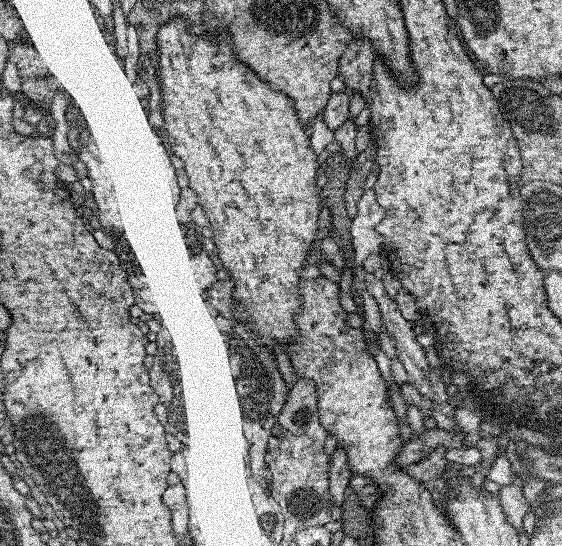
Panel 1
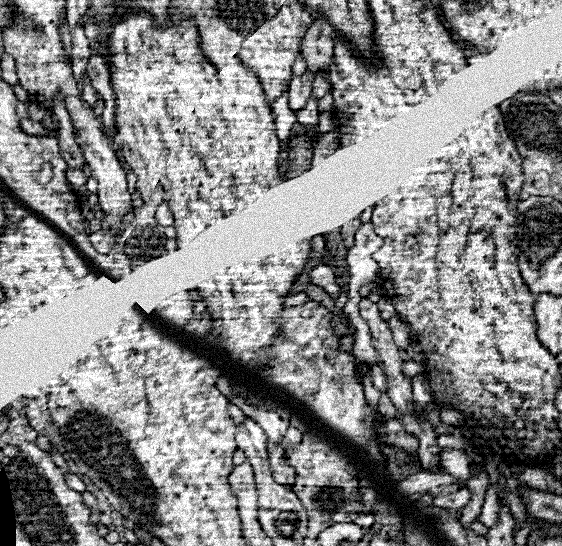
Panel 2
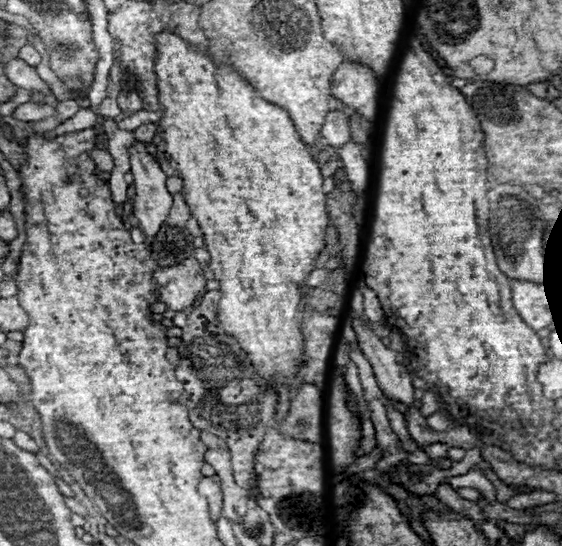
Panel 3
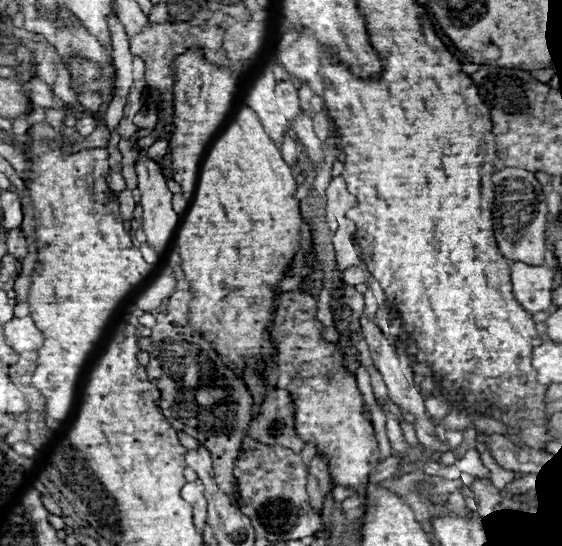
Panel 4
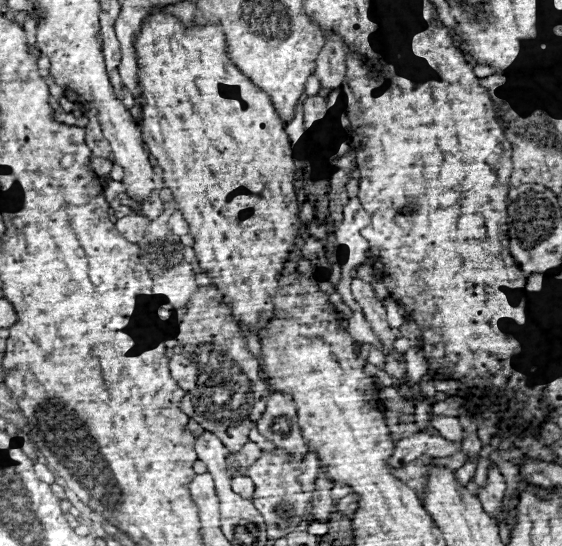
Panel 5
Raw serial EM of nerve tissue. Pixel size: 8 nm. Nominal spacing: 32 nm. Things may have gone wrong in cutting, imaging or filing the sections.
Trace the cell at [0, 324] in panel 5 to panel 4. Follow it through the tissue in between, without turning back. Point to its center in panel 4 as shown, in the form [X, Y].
[23, 336]

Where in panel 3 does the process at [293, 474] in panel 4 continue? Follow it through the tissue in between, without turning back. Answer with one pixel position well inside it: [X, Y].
[298, 477]

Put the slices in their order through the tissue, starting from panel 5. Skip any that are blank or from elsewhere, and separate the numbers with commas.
5, 2, 1, 4, 3

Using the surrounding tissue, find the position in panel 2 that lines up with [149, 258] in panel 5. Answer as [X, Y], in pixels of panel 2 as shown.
[134, 251]

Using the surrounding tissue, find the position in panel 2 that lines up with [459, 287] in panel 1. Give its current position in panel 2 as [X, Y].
[449, 314]

